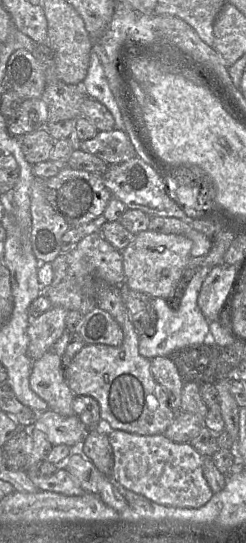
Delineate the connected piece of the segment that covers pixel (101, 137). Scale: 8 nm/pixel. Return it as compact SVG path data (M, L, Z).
M116 128L99 131L94 138L77 142L77 148L100 158L107 165L118 164L136 156L128 135Z

